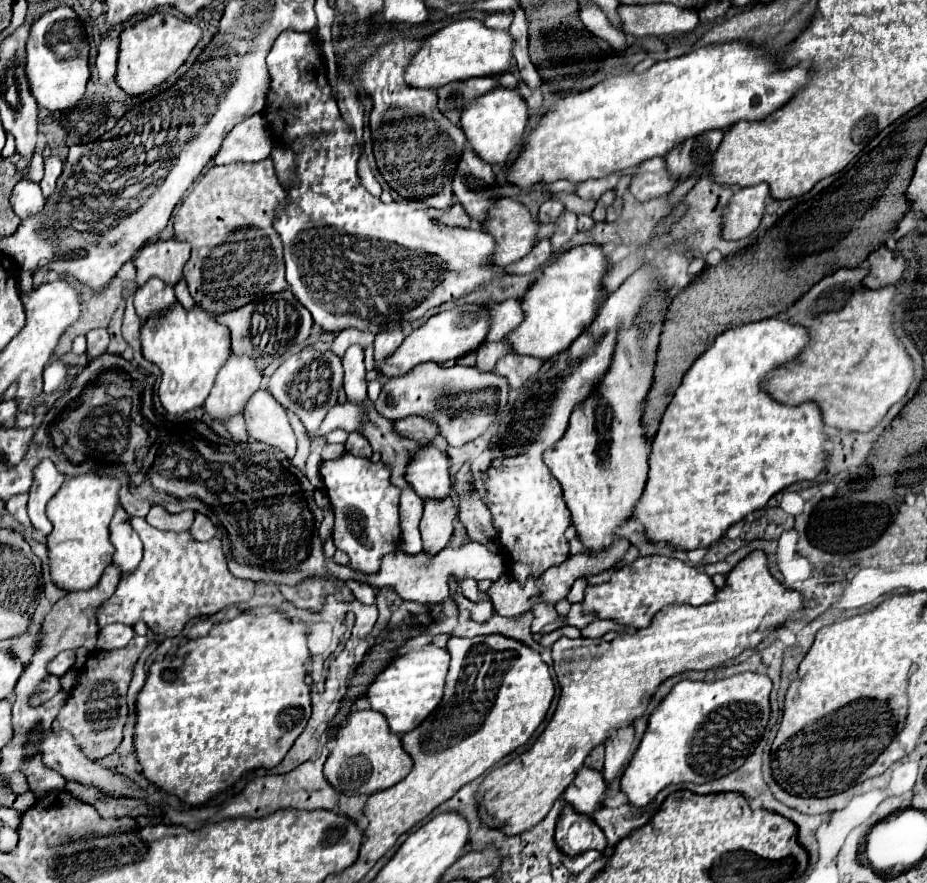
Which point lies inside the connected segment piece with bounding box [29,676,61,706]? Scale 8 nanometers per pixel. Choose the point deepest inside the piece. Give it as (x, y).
(49, 686)

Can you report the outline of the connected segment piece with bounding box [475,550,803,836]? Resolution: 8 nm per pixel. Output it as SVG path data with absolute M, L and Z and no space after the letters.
M755 550L727 574L725 588L717 590L715 600L709 604L697 608L665 606L665 610L655 614L653 622L647 628L637 630L635 634L623 634L611 642L605 642L603 638L597 640L559 638L551 646L553 670L561 686L561 696L555 714L551 722L545 726L545 730L539 734L535 744L525 754L513 758L505 766L493 768L481 782L475 794L481 822L489 828L501 830L507 836L523 832L525 826L535 826L553 808L555 800L565 792L567 784L573 782L577 770L583 766L591 748L603 744L609 728L631 724L635 718L639 718L649 704L649 696L653 696L653 692L663 680L691 668L709 670L727 660L733 660L745 648L755 648L765 636L775 632L789 616L795 616L799 612L803 612L803 596L799 592L783 588L771 576L765 554Z

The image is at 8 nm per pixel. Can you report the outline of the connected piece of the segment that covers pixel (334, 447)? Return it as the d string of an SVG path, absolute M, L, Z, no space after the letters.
M327 444L321 452L321 460L333 460L333 458L339 458L341 454L345 452L343 444Z

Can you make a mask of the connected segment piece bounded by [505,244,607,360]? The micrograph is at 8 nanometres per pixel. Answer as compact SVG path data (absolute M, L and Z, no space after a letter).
M573 246L569 252L561 254L555 262L543 268L541 276L527 288L521 298L521 310L525 314L523 322L505 336L505 342L515 354L533 356L547 360L561 354L571 346L571 342L589 326L601 306L603 290L601 278L605 274L607 260L601 246Z

